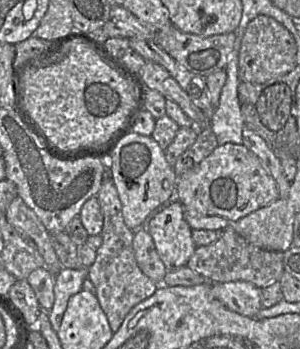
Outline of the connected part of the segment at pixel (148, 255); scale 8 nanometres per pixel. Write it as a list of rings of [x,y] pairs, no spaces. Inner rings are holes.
[[[142,227],[132,231],[133,250],[139,268],[152,281],[161,284],[168,270],[157,253],[153,238]]]

